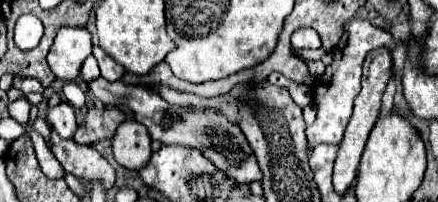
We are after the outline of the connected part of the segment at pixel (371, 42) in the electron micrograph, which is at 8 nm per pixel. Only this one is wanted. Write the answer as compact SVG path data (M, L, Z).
M353 20L345 28L343 42L345 42L345 46L339 48L341 54L337 56L337 60L325 70L323 76L315 78L315 84L313 84L315 104L317 104L317 120L313 126L307 128L307 140L311 146L319 146L323 142L339 144L343 140L343 132L345 132L345 126L351 116L353 100L359 94L359 70L361 70L361 64L363 64L367 52L371 52L377 46L387 46L389 50L395 50L393 36L381 28L375 28L369 20Z

